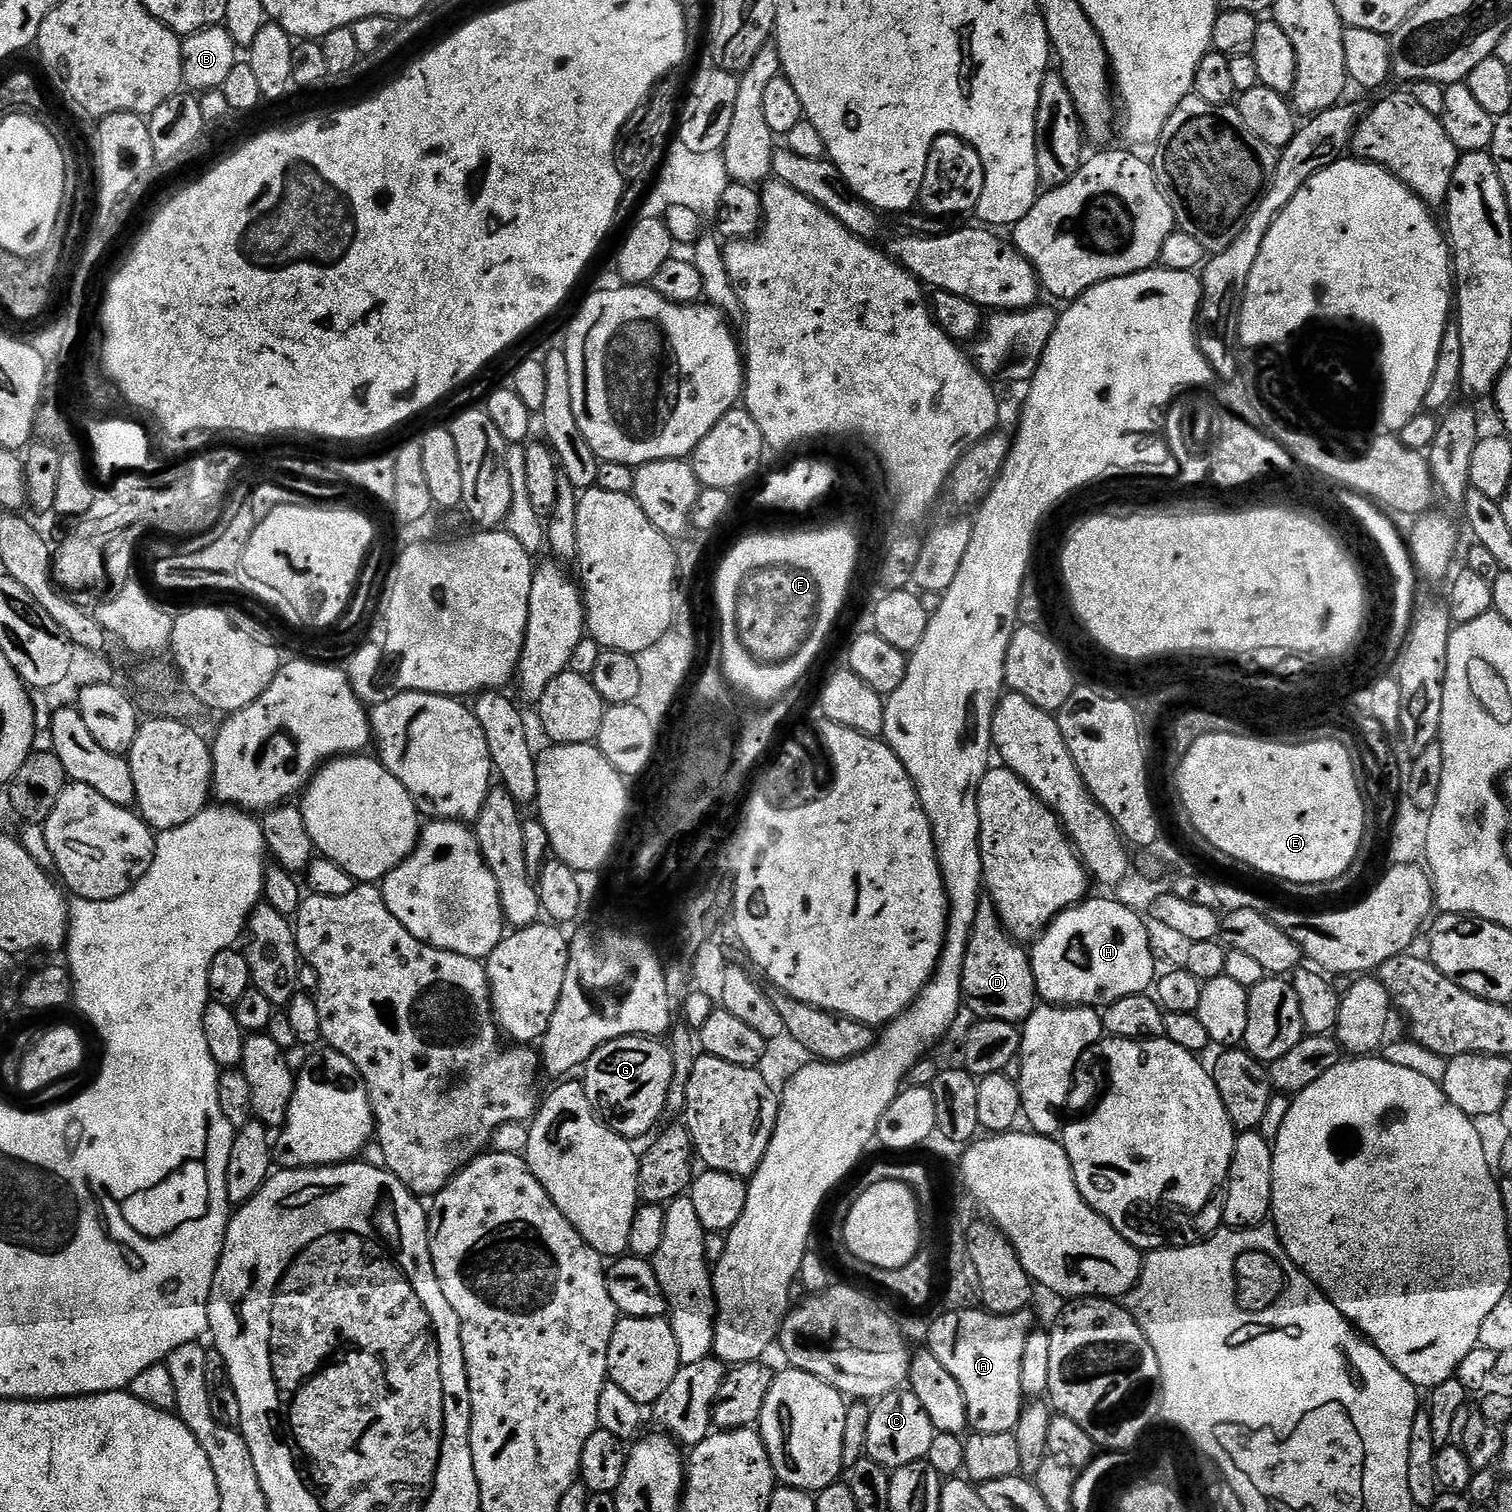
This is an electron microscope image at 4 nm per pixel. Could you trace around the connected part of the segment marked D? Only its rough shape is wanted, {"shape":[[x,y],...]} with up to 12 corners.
{"shape":[[981,899],[962,962],[973,1017],[1023,1025],[1032,957]]}

